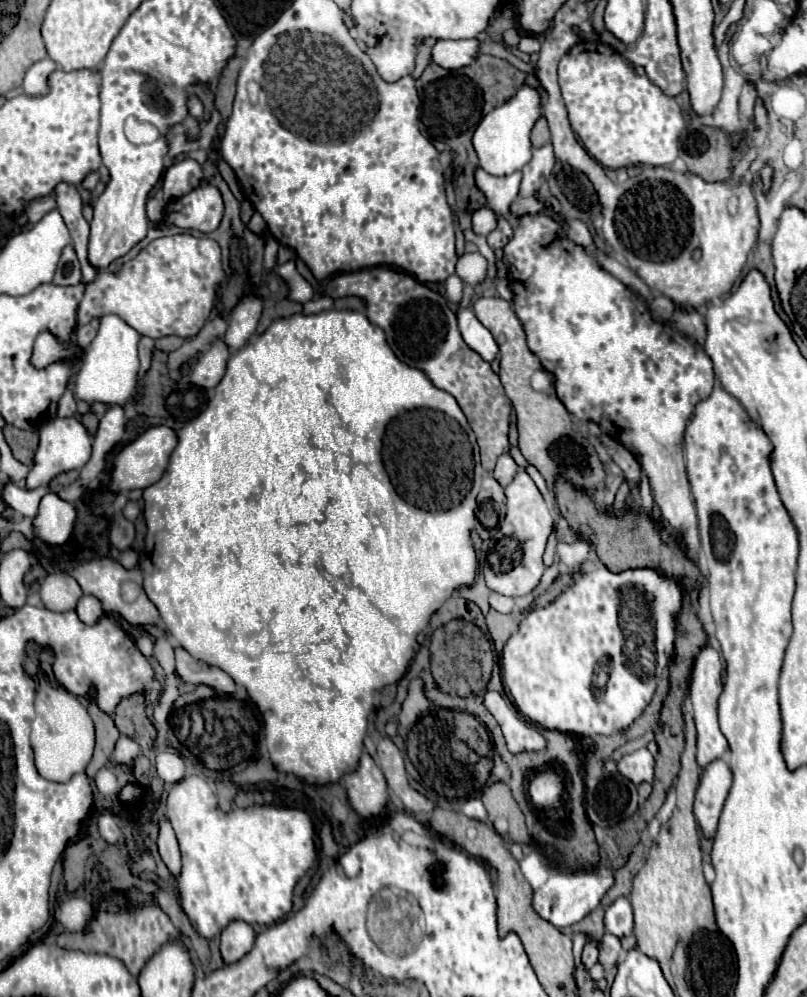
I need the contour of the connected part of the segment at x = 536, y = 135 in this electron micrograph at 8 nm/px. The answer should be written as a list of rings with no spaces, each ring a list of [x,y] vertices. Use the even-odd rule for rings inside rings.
[[[541,116],[541,120],[535,124],[535,128],[533,128],[533,132],[531,132],[531,144],[533,144],[533,148],[541,148],[541,146],[545,146],[549,140],[551,140],[549,126],[547,126],[547,120]]]

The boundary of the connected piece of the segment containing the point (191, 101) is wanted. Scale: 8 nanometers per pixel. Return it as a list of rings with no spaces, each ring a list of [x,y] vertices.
[[[187,96],[187,112],[189,112],[189,116],[201,120],[201,116],[203,116],[203,104],[201,104],[201,100],[197,96]]]

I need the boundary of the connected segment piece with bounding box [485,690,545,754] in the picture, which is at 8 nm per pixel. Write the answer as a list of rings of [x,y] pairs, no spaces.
[[[489,690],[485,694],[485,706],[497,720],[497,724],[503,730],[503,736],[507,740],[507,748],[517,754],[517,752],[533,752],[545,748],[543,736],[535,730],[535,726],[529,726],[521,720],[521,716],[511,708],[511,704],[495,690]]]

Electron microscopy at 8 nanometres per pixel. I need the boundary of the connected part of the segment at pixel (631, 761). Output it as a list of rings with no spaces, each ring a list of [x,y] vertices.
[[[643,748],[643,750],[635,750],[631,752],[627,758],[621,758],[617,762],[619,766],[619,772],[633,780],[635,784],[641,784],[641,782],[651,782],[653,780],[653,766],[655,766],[655,760],[653,760],[653,754]]]

